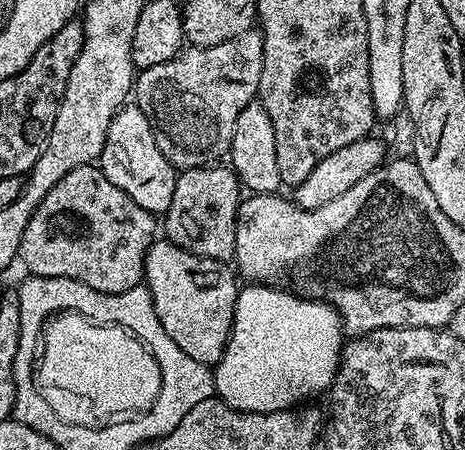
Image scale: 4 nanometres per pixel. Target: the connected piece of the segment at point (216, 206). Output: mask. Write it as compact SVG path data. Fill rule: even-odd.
M210 165L181 171L171 205L163 212L164 238L205 259L228 264L235 253L237 210L242 198L243 188L232 166Z

